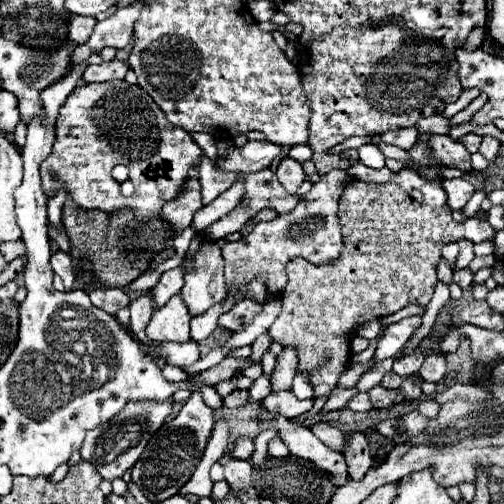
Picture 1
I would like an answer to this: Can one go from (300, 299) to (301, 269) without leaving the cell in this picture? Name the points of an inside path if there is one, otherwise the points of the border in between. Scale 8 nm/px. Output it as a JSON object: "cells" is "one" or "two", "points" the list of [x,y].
{"cells":"one","points":[[302,287]]}

